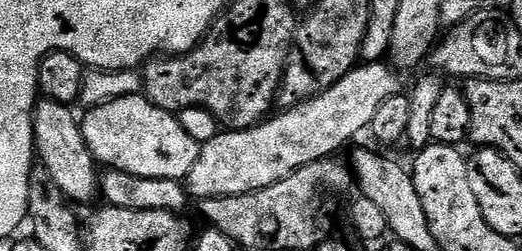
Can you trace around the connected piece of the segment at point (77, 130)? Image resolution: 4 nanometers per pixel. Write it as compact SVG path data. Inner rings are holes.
M39 99L34 106L34 151L41 167L46 168L48 174L52 174L52 182L60 186L67 200L78 205L86 204L93 196L99 195L100 172L94 155L84 142L82 125L79 117L74 117L74 111L69 104Z

